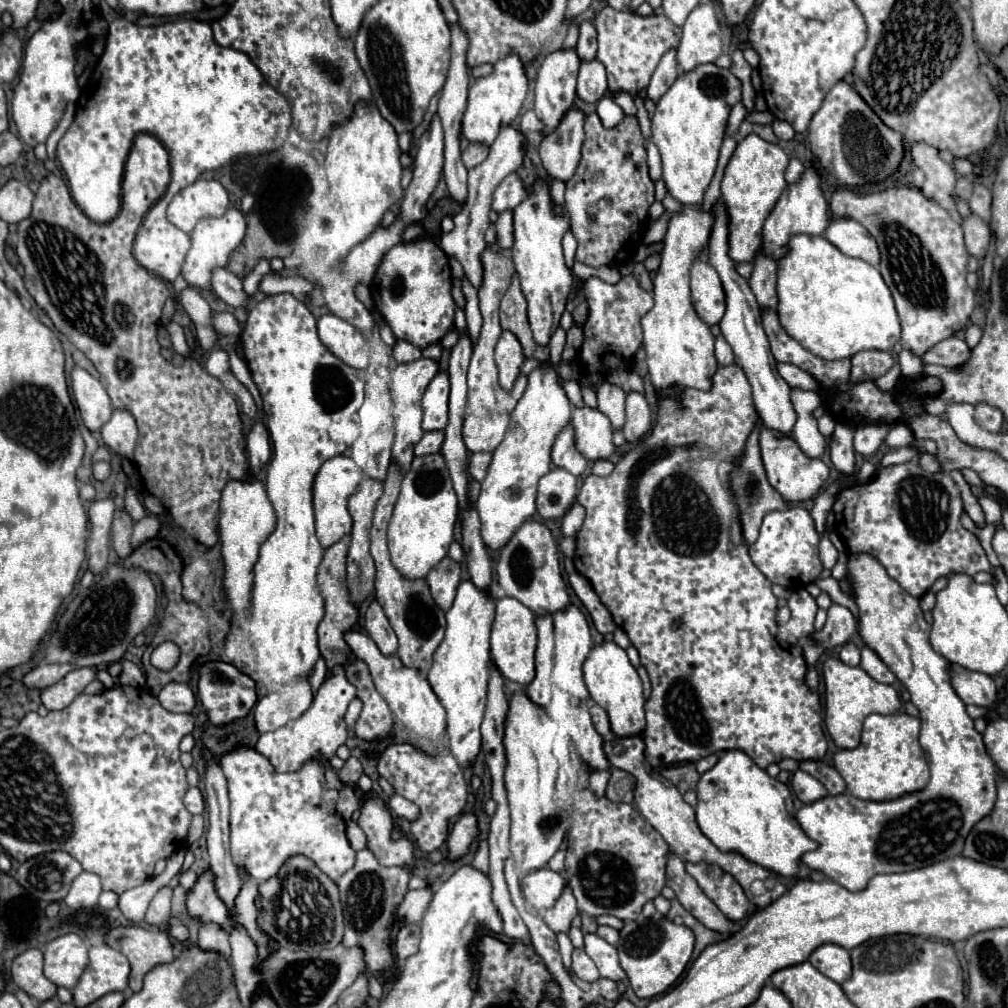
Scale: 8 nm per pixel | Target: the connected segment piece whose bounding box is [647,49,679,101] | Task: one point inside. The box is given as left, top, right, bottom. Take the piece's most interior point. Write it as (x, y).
(666, 72)

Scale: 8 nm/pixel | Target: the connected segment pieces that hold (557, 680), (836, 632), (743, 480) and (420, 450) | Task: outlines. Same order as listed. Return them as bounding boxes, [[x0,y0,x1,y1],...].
[[551,603,593,699],[801,605,857,665],[731,423,787,545],[415,431,443,455]]

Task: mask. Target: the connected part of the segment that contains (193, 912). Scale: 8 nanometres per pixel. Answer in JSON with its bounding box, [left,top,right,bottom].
[185,869,227,929]

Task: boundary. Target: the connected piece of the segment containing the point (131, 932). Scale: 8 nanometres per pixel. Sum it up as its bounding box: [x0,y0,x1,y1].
[107,927,175,993]

